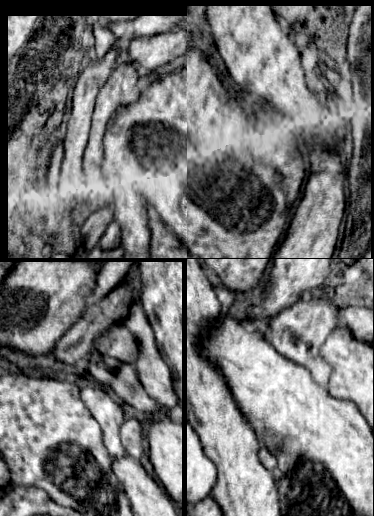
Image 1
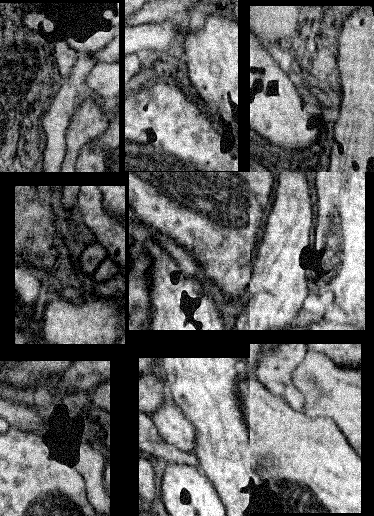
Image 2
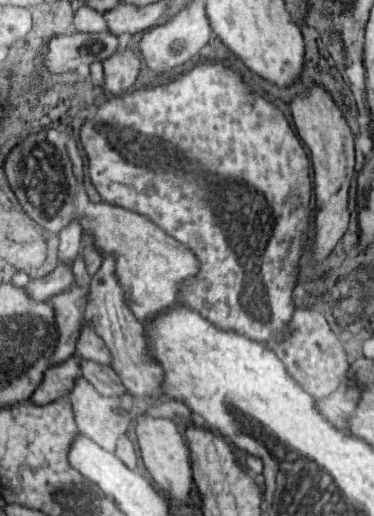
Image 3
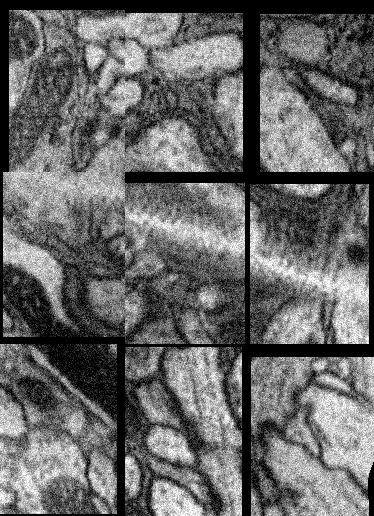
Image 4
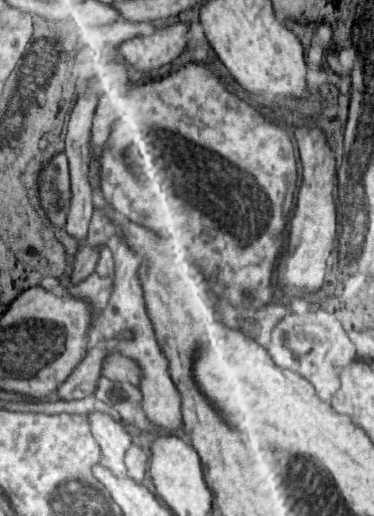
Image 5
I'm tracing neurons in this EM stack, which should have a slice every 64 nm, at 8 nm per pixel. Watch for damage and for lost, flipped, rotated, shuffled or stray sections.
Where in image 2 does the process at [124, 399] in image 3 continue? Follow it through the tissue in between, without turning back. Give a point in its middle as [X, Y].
[90, 464]

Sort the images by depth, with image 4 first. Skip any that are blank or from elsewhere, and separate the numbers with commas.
4, 2, 1, 5, 3

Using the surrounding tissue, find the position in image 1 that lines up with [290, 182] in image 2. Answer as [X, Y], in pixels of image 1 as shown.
[321, 176]

